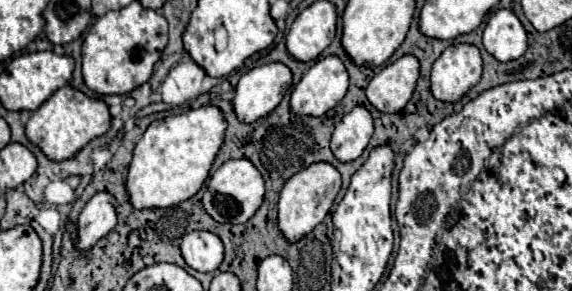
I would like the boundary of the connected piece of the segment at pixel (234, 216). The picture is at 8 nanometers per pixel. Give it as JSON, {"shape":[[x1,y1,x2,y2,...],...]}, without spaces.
{"shape":[[228,160,224,162,212,176,206,186,202,204,206,212,220,224,246,224,254,212,260,208,264,200,264,182,258,170,254,170,252,162,242,160]]}

